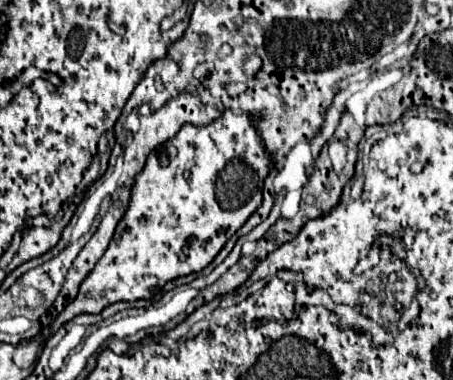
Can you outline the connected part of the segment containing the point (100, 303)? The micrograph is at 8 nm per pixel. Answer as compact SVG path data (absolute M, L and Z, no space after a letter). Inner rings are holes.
M225 109L219 119L205 127L185 123L171 143L179 153L167 167L161 167L157 157L149 157L143 171L135 177L129 209L119 221L109 249L81 283L81 313L101 313L117 301L149 299L153 289L161 289L167 281L205 269L261 205L263 181L269 173L269 153L251 115L237 115Z

